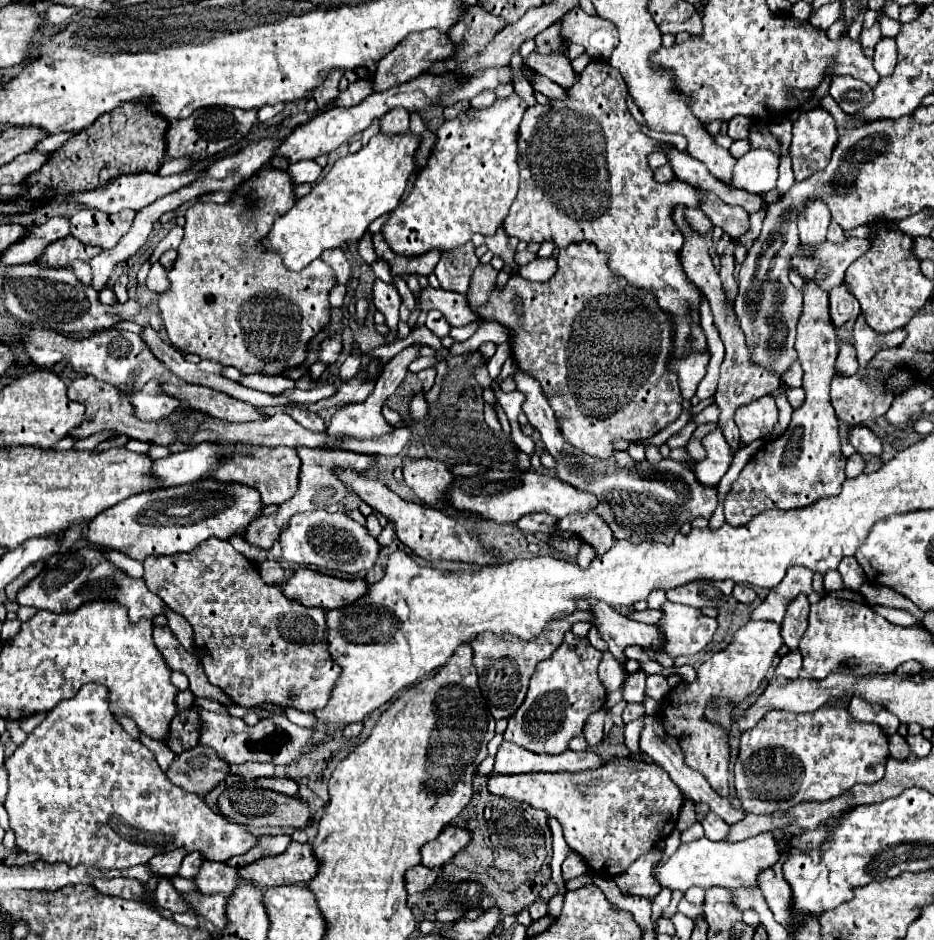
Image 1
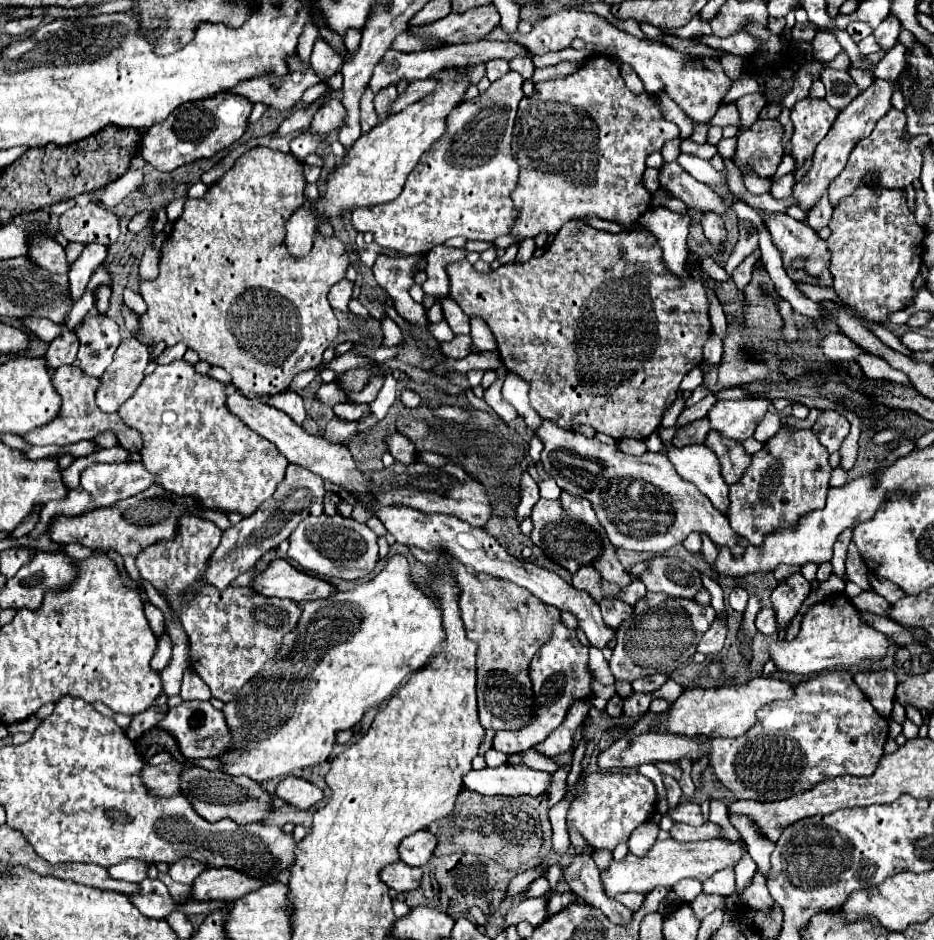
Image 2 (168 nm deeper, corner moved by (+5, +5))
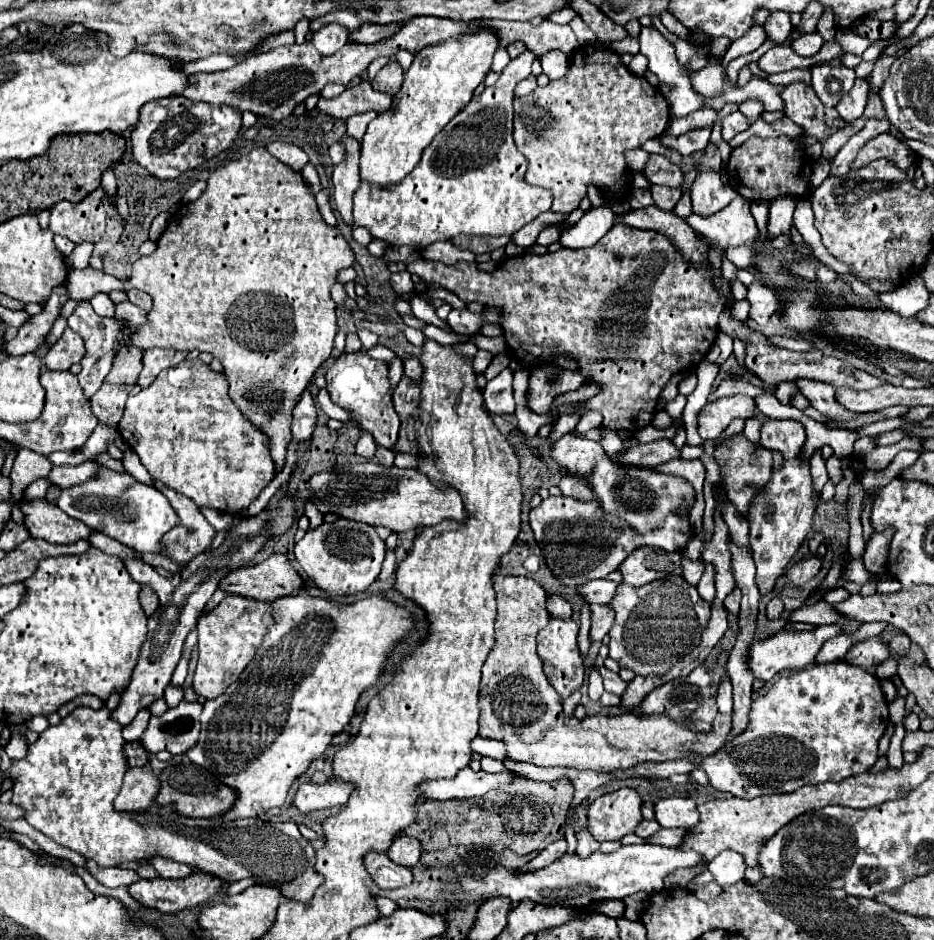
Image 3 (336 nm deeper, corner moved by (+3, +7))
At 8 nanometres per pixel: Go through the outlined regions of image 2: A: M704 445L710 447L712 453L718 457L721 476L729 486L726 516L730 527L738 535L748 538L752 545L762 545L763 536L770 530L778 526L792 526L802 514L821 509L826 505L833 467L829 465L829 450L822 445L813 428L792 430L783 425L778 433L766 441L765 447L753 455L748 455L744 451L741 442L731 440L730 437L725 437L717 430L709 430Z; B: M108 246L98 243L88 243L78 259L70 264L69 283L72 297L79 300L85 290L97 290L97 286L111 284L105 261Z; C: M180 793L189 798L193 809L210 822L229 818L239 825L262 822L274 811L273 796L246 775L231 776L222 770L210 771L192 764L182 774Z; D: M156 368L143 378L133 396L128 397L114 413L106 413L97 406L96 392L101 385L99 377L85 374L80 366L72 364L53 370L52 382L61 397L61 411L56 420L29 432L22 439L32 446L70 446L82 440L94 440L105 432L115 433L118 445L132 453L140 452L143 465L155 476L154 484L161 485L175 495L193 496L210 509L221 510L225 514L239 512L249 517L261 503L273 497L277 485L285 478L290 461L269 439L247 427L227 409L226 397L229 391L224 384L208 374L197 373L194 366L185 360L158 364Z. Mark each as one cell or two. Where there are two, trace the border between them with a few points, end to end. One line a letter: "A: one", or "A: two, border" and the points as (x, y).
A: two, border (751, 455), (748, 466), (735, 482), (728, 485)
B: two, border (103, 266), (88, 281), (88, 289)
C: one
D: two, border (115, 412), (130, 427), (135, 428), (140, 433), (142, 439), (140, 452)

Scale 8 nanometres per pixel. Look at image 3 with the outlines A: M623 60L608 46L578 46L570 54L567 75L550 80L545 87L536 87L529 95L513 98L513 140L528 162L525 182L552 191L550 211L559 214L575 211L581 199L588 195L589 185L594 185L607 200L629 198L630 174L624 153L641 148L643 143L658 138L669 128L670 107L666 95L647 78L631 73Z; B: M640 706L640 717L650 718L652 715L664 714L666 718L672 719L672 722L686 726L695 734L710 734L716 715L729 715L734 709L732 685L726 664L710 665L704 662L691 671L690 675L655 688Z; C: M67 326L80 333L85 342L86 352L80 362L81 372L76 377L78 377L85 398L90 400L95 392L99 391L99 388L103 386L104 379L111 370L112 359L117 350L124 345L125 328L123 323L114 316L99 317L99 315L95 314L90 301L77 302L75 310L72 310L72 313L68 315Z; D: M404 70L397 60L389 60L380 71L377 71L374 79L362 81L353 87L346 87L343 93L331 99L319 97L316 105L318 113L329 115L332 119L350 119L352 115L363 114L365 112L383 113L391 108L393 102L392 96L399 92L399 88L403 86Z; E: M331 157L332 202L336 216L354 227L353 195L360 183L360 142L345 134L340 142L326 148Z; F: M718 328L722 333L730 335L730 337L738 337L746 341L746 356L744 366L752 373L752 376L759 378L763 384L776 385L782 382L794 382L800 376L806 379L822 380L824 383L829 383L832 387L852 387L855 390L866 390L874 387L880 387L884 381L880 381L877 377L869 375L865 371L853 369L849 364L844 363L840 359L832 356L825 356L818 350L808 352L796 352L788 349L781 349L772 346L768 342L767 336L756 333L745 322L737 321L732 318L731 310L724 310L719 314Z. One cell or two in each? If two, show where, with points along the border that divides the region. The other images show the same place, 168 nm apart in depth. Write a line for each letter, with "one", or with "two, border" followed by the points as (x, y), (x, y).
A: one
B: two, border (729, 678), (724, 678), (717, 687), (715, 702), (718, 713)
C: one
D: two, border (369, 80), (370, 84), (377, 90), (386, 92), (391, 96)
E: two, border (340, 142), (345, 148), (344, 158), (332, 167)
F: one

